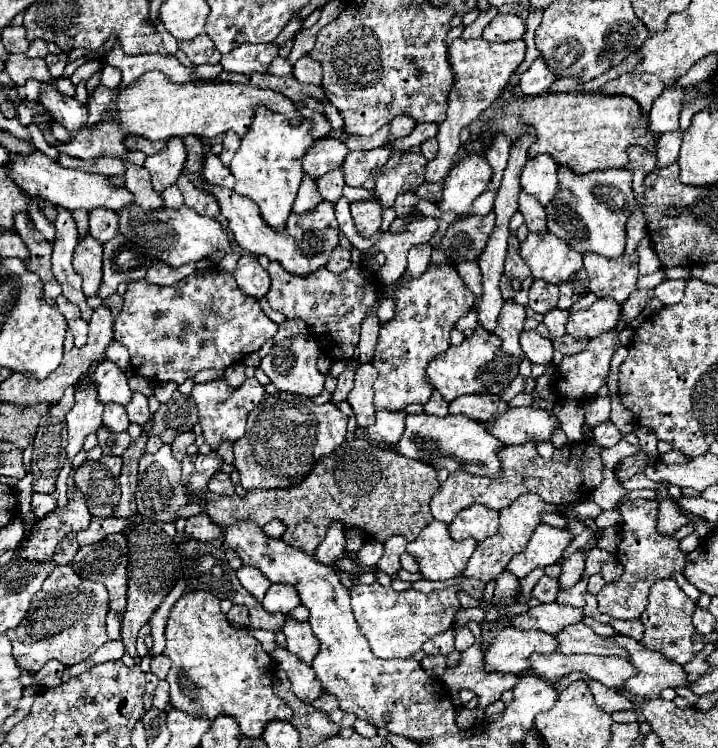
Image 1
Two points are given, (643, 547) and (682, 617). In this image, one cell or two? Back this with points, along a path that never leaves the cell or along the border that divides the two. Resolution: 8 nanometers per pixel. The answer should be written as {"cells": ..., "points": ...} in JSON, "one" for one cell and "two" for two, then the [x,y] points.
{"cells":"two","points":[[640,619],[642,612],[644,612],[647,606],[647,597],[650,588],[654,585],[655,582],[658,582],[658,580],[671,578]]}

